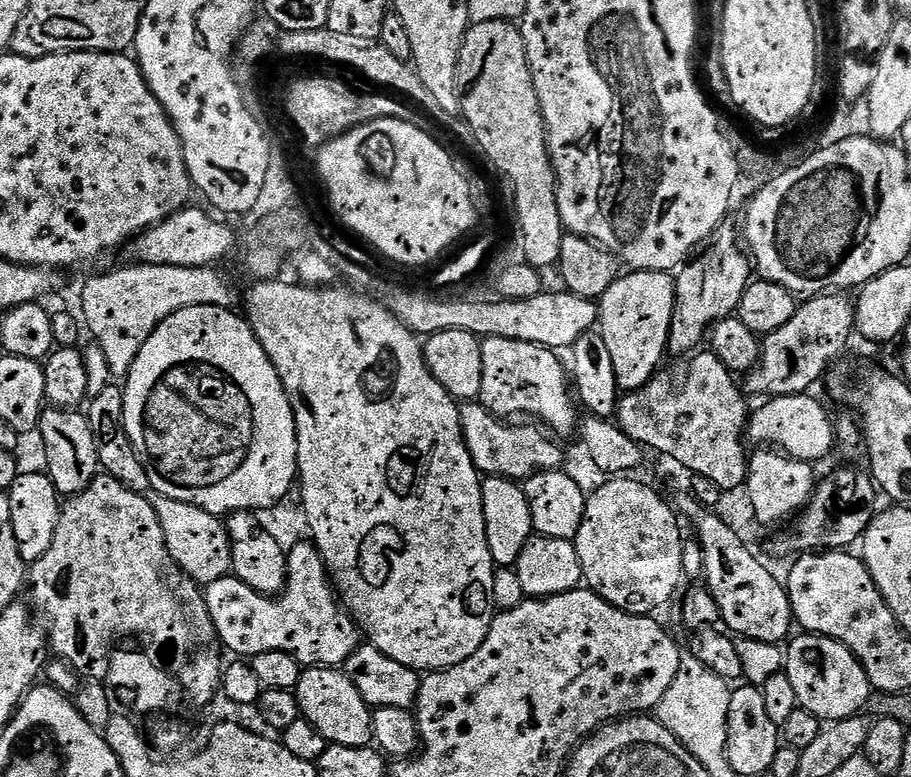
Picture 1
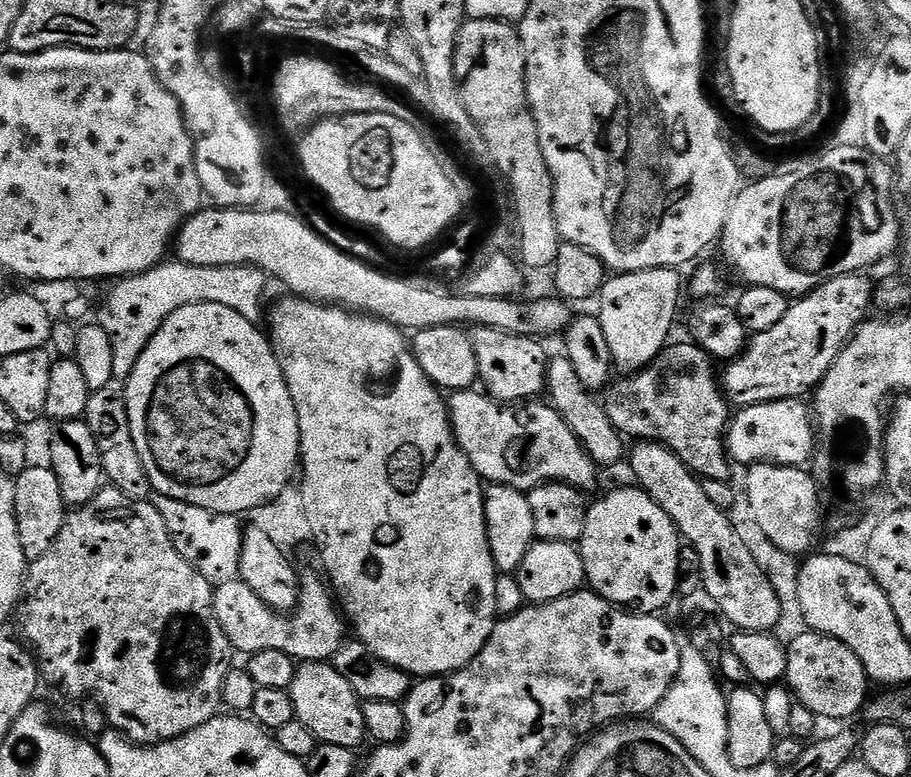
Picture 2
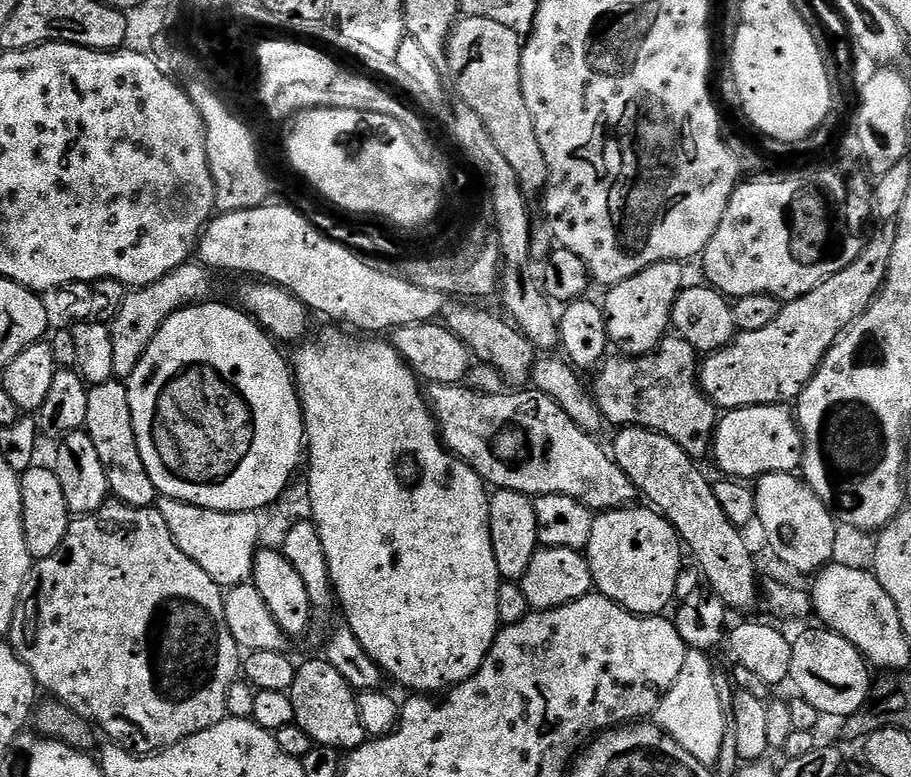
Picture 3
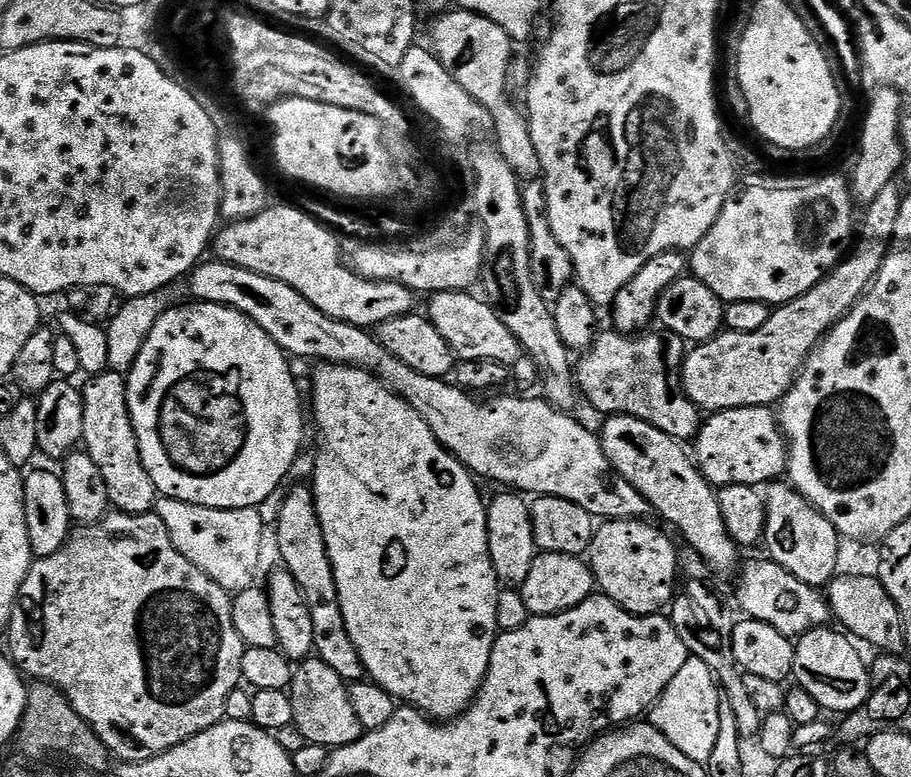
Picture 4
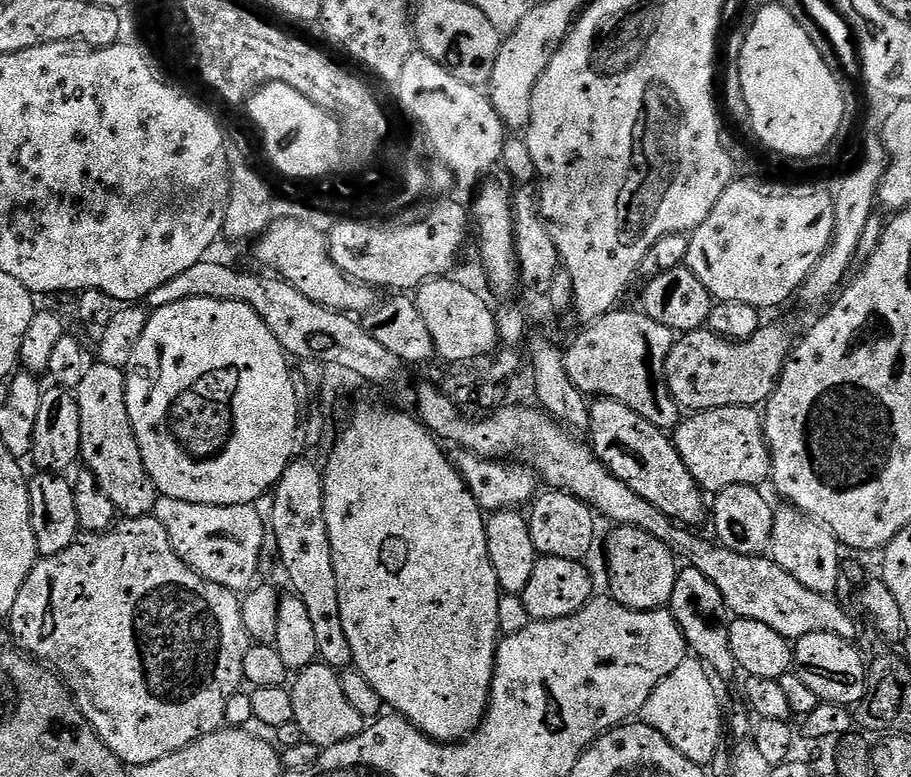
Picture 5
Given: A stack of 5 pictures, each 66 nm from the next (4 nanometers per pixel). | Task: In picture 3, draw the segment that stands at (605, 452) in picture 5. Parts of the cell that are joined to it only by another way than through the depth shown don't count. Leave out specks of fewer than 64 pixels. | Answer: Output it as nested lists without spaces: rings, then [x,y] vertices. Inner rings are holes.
[[[620,428],[617,431],[616,441],[610,444],[610,455],[624,473],[626,478],[635,486],[641,497],[645,496],[647,503],[655,508],[661,516],[665,516],[672,527],[676,529],[676,535],[692,551],[691,558],[698,565],[703,579],[709,584],[711,591],[729,609],[752,608],[762,596],[761,581],[756,581],[756,560],[744,541],[745,533],[734,527],[730,518],[726,518],[726,510],[718,506],[718,498],[714,498],[712,489],[713,481],[707,480],[702,473],[696,469],[697,461],[687,456],[670,438],[662,434],[650,431],[649,428]]]

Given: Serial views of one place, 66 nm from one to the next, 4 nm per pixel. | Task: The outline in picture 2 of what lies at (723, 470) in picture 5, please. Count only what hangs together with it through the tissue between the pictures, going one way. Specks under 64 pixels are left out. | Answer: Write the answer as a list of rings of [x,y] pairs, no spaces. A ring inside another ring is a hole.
[[[800,398],[775,400],[739,409],[731,417],[728,426],[726,443],[729,457],[737,465],[743,466],[781,464],[805,467],[813,459],[816,450],[816,425],[813,409],[809,405],[807,408],[804,403]]]

